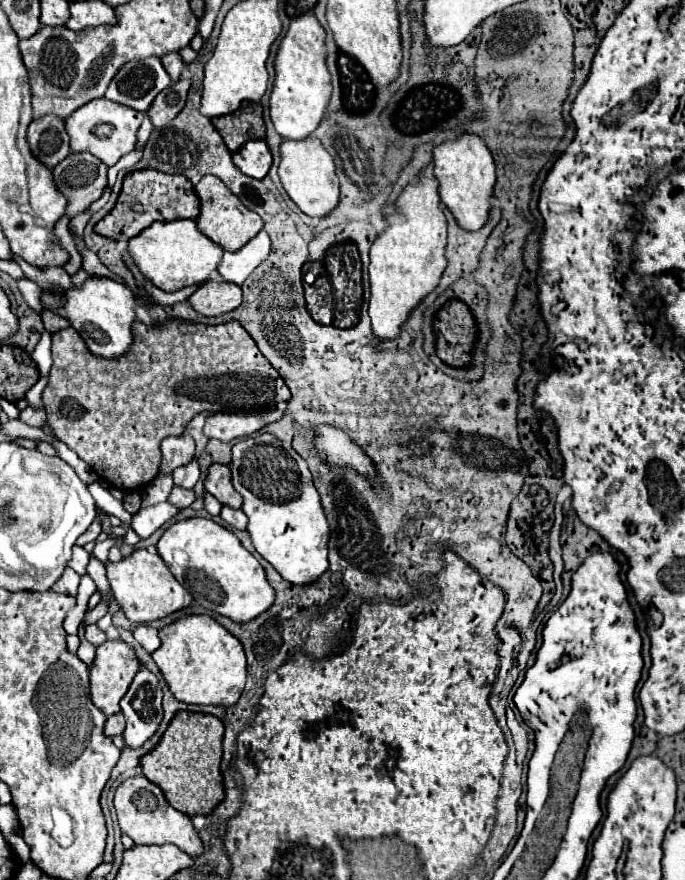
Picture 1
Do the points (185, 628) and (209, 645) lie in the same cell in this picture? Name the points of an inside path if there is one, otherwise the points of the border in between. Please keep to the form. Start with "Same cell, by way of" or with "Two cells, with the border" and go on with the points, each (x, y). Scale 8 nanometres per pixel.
Same cell, by way of (210, 640)

